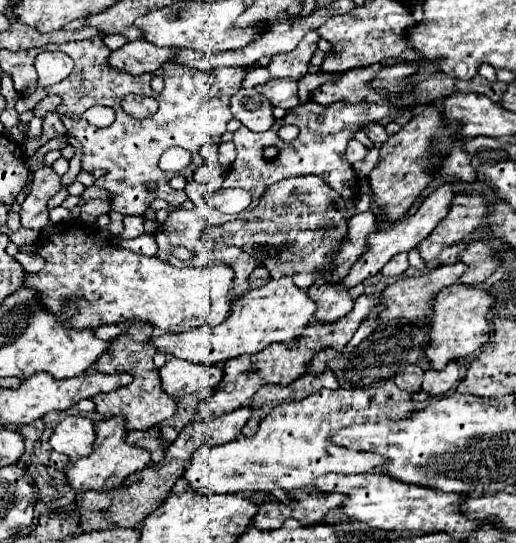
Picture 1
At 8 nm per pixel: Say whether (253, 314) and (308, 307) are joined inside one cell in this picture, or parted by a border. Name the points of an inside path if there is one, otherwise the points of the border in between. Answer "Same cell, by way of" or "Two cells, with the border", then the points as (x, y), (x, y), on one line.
Same cell, by way of (290, 318)

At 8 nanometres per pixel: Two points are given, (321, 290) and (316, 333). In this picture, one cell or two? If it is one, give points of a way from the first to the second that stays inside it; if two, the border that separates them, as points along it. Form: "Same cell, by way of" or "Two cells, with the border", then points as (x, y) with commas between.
Two cells, with the border (316, 321), (339, 321), (342, 317), (345, 317), (346, 315), (348, 315), (348, 313), (350, 313), (350, 311), (352, 311), (355, 300)

